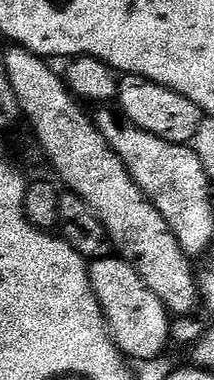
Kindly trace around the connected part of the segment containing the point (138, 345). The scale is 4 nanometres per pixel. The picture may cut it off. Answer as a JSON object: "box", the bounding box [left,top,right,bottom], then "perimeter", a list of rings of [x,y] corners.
{"box":[89,255,172,363],"perimeter":[[[117,255],[99,257],[91,260],[89,266],[90,285],[94,289],[94,294],[100,303],[102,313],[106,317],[106,326],[110,329],[110,336],[113,337],[114,342],[118,345],[123,357],[135,363],[163,356],[167,352],[166,345],[169,346],[171,344],[170,322],[172,314],[170,310],[164,307],[164,303],[160,303],[160,299],[156,299],[156,295],[146,286],[144,279],[140,279],[140,275],[125,259]]]}

